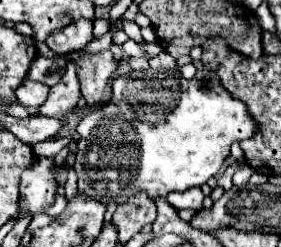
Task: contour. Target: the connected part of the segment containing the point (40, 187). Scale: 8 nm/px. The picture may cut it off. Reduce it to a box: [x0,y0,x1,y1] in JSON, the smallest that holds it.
[21,156,59,216]

